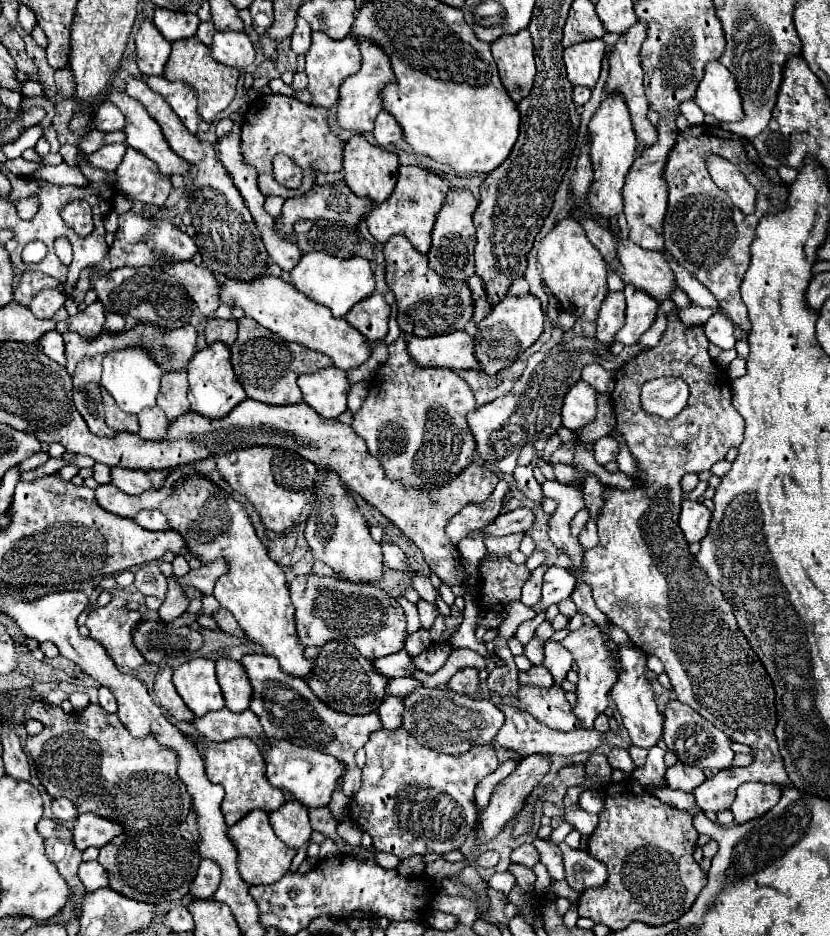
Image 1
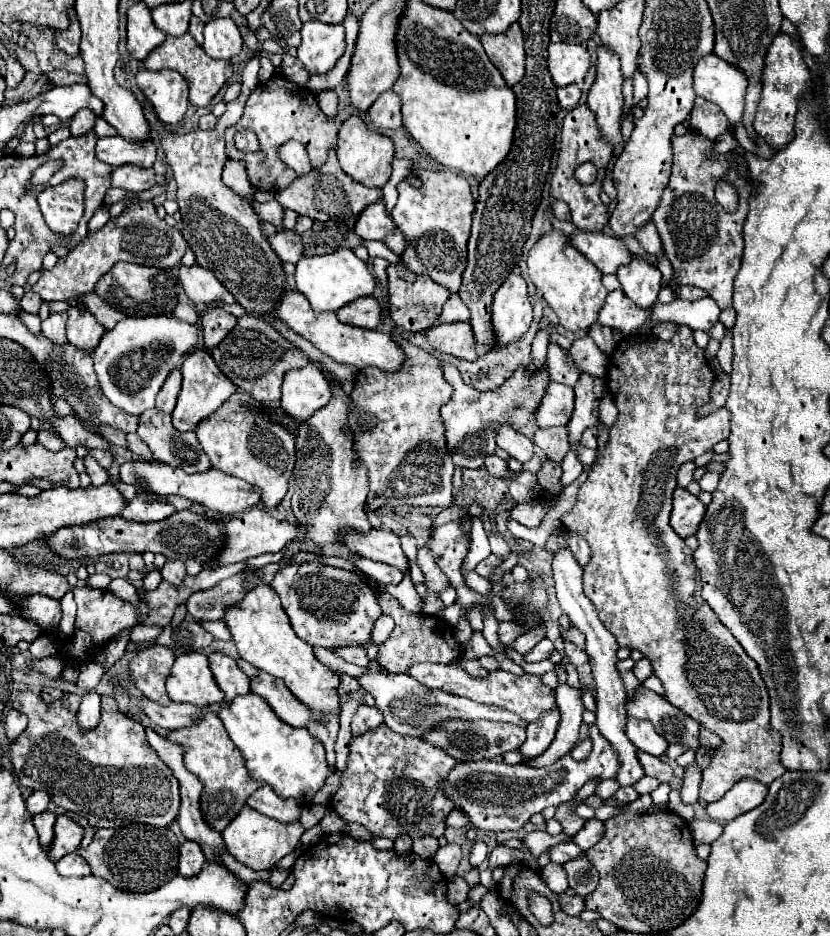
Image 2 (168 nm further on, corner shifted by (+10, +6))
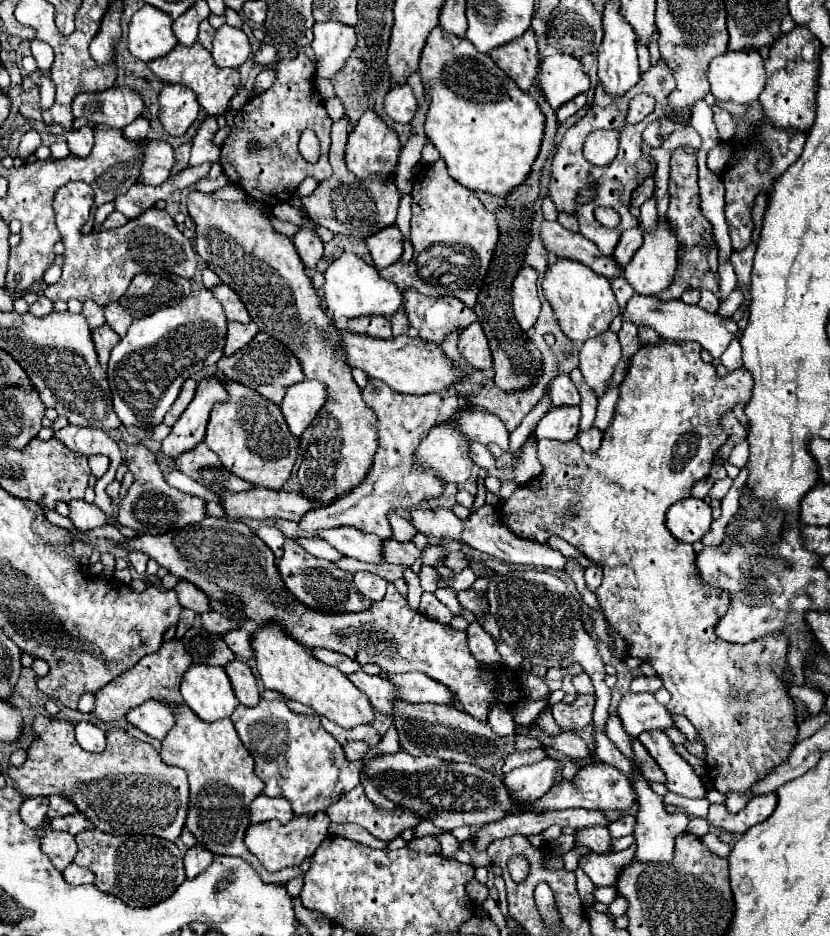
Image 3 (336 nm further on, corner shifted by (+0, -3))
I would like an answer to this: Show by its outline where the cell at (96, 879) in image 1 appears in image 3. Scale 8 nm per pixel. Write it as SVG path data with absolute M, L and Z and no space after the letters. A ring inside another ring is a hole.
M69 864L63 872L63 878L73 884L73 886L79 886L79 884L91 884L95 880L93 872L83 868L83 866L77 866L77 864Z

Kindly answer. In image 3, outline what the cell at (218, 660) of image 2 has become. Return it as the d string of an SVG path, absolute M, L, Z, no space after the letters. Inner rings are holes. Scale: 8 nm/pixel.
M233 660L225 666L225 672L233 684L233 692L237 700L243 706L255 706L259 704L259 690L257 690L257 680L251 672L251 668L239 660Z

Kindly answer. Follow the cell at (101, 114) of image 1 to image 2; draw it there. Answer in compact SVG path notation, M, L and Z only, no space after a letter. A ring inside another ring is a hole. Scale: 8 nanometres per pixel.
M81 109L81 111L77 111L77 115L71 119L69 129L71 129L71 135L73 135L73 137L81 137L81 135L85 135L87 131L91 131L93 125L95 125L95 115L93 115L93 111Z

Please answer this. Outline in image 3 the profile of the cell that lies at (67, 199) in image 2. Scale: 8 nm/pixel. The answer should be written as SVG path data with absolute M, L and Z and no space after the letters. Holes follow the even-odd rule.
M71 182L59 188L53 200L55 222L62 236L65 252L63 274L59 282L47 286L45 296L53 302L57 300L93 300L99 306L115 302L127 290L131 278L139 272L147 274L167 274L173 272L183 278L191 278L197 268L197 254L191 242L175 228L173 218L165 210L149 208L141 216L129 220L125 226L115 230L83 234L81 228L87 223L88 214L94 205L94 192L83 182Z

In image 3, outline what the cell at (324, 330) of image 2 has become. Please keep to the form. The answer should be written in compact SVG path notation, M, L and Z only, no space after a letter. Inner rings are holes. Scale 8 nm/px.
M337 330L341 350L347 358L347 366L361 368L369 378L377 378L397 392L407 394L429 394L439 392L453 382L459 382L461 378L461 366L451 368L451 362L441 354L441 348L437 344L425 342L421 338L409 338L409 336L397 336L389 340L381 338L369 338L363 334L353 334L349 330Z

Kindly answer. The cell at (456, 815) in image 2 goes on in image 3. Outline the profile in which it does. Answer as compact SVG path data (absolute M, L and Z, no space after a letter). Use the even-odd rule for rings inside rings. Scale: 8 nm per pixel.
M423 820L417 828L415 828L415 836L441 836L443 830L437 828L431 820Z

